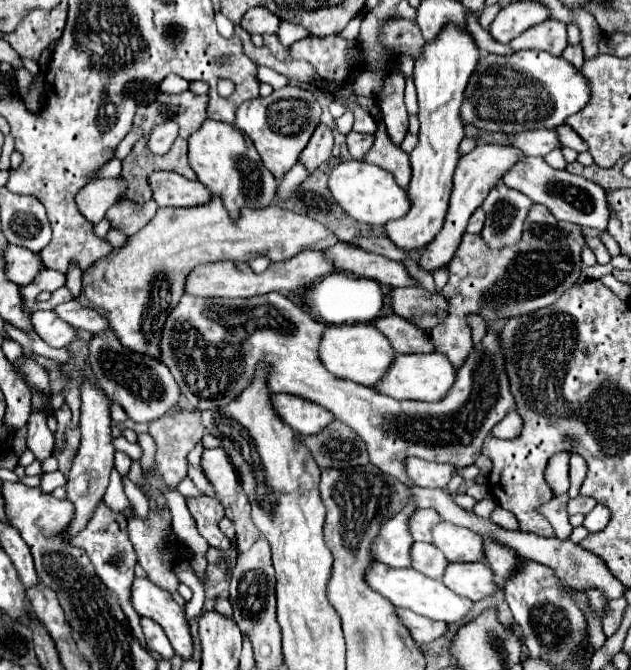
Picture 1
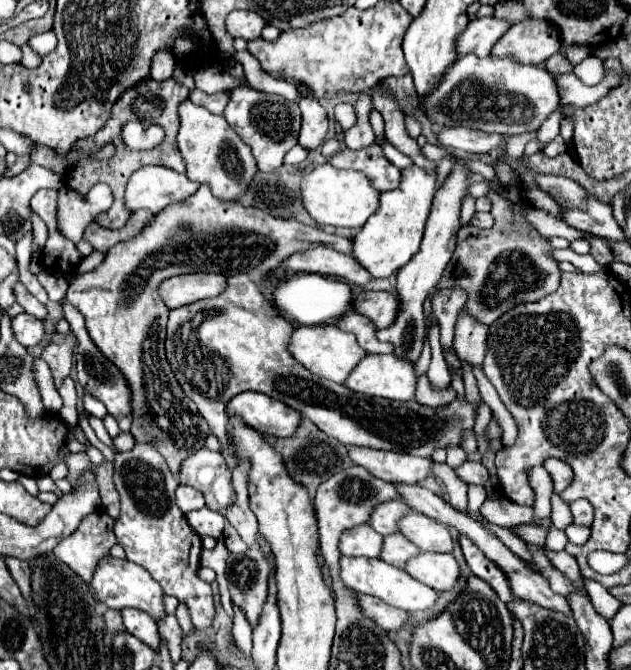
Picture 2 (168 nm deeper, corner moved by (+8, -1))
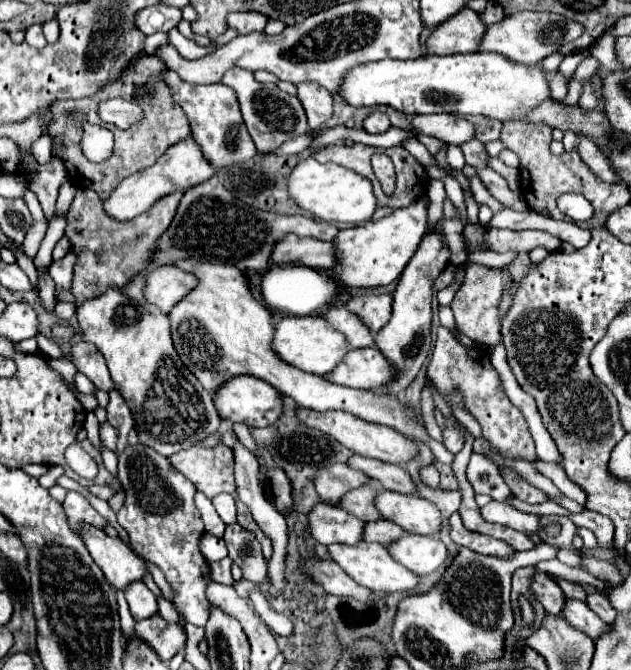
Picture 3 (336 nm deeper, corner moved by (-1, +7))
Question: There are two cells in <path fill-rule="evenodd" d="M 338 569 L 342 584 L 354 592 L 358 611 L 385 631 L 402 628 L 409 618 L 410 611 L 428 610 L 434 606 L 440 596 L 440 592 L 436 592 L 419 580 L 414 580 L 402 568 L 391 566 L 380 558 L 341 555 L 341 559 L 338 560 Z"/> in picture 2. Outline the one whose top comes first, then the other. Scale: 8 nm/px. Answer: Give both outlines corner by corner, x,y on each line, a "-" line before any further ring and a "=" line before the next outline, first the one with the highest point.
341,555
341,559
338,560
338,569
338,575
342,584
354,593
375,596
377,599
385,601
389,606
400,608
400,610
406,611
406,613
428,610
434,606
440,596
440,592
436,592
433,588
429,588
426,584
419,582
419,580
414,580
402,568
391,566
391,564
385,563
380,558
=
354,593
354,599
356,599
358,611
385,631
402,628
409,618
406,611
389,606
385,601
379,600
375,596

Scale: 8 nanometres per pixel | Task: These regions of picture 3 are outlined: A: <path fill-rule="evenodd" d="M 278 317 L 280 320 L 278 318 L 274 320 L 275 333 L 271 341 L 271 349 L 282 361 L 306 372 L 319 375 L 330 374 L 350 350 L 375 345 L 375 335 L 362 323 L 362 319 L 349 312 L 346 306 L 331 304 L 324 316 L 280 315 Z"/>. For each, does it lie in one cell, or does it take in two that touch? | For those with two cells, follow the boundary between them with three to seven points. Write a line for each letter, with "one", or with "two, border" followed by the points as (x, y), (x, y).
A: two, border (324, 316), (324, 319), (332, 327), (345, 336), (346, 341), (353, 348)

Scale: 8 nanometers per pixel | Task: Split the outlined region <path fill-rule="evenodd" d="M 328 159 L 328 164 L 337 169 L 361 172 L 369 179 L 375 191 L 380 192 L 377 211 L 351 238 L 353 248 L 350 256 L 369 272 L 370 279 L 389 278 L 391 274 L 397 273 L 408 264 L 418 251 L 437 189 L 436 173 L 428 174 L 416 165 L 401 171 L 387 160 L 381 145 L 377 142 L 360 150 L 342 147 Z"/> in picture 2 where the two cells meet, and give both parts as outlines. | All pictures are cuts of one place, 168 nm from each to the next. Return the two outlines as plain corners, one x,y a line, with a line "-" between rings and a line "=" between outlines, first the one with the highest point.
377,142
360,150
342,147
328,159
328,164
337,169
361,172
376,192
390,192
397,189
401,182
402,171
387,160
=
416,165
401,172
398,188
380,193
377,211
367,219
365,225
351,238
353,248
350,256
369,272
370,279
389,278
408,264
421,244
425,223
430,214
436,193
436,173
428,174

